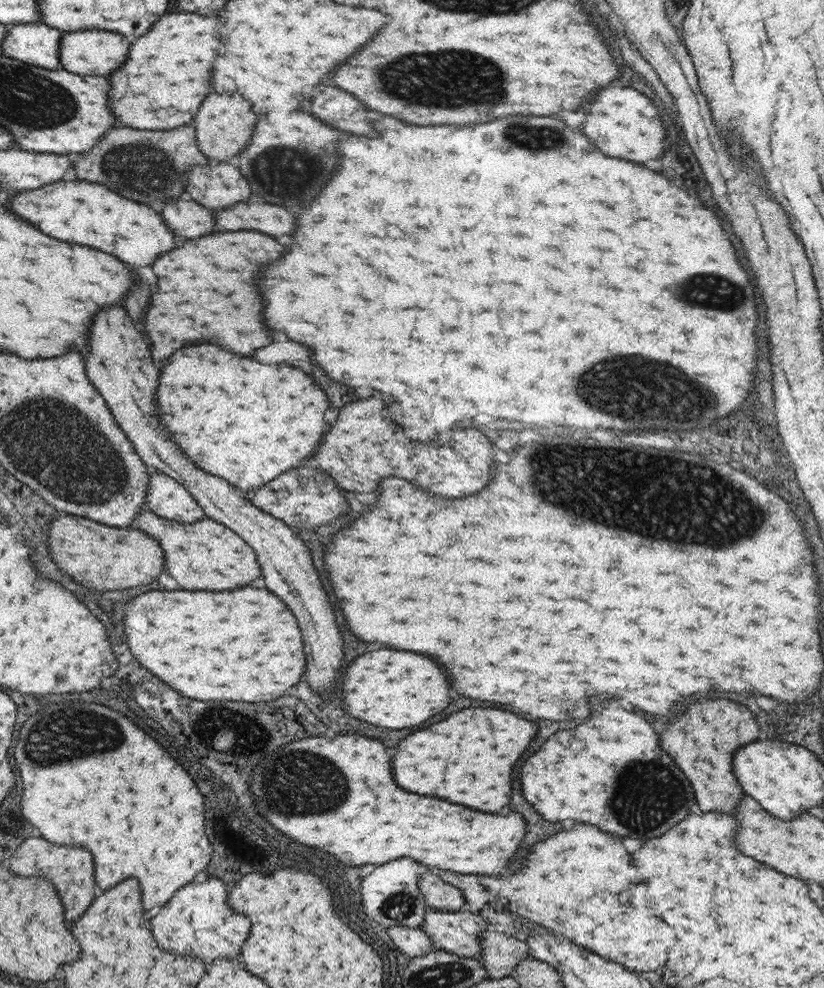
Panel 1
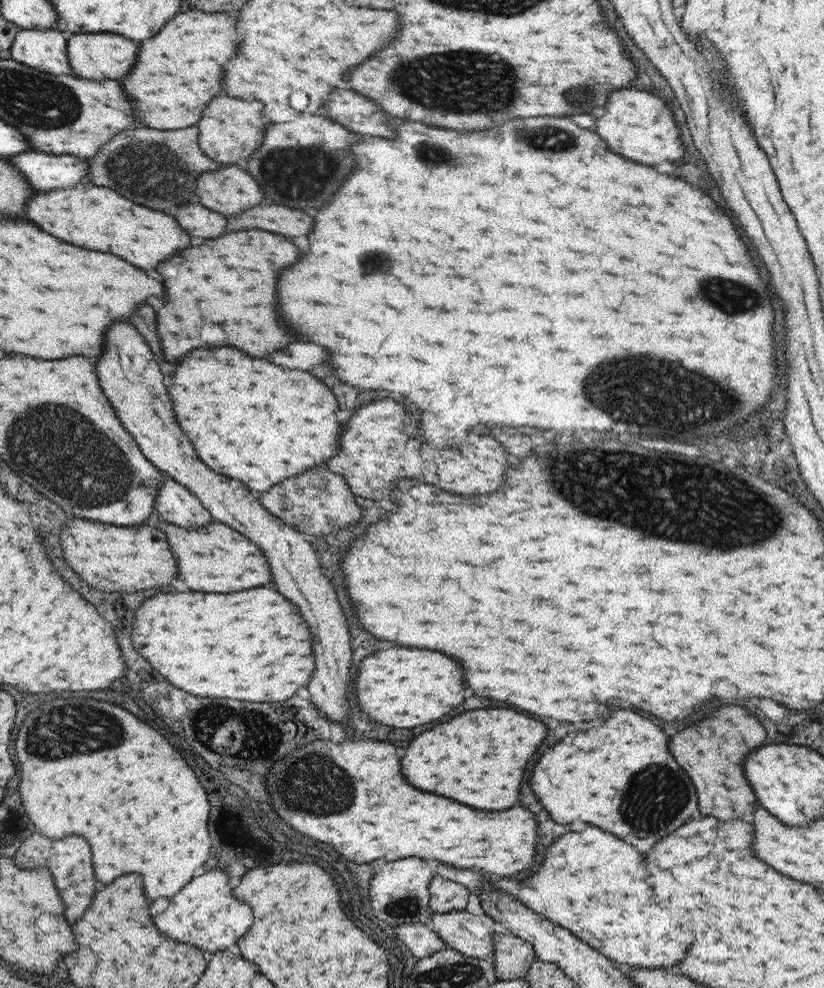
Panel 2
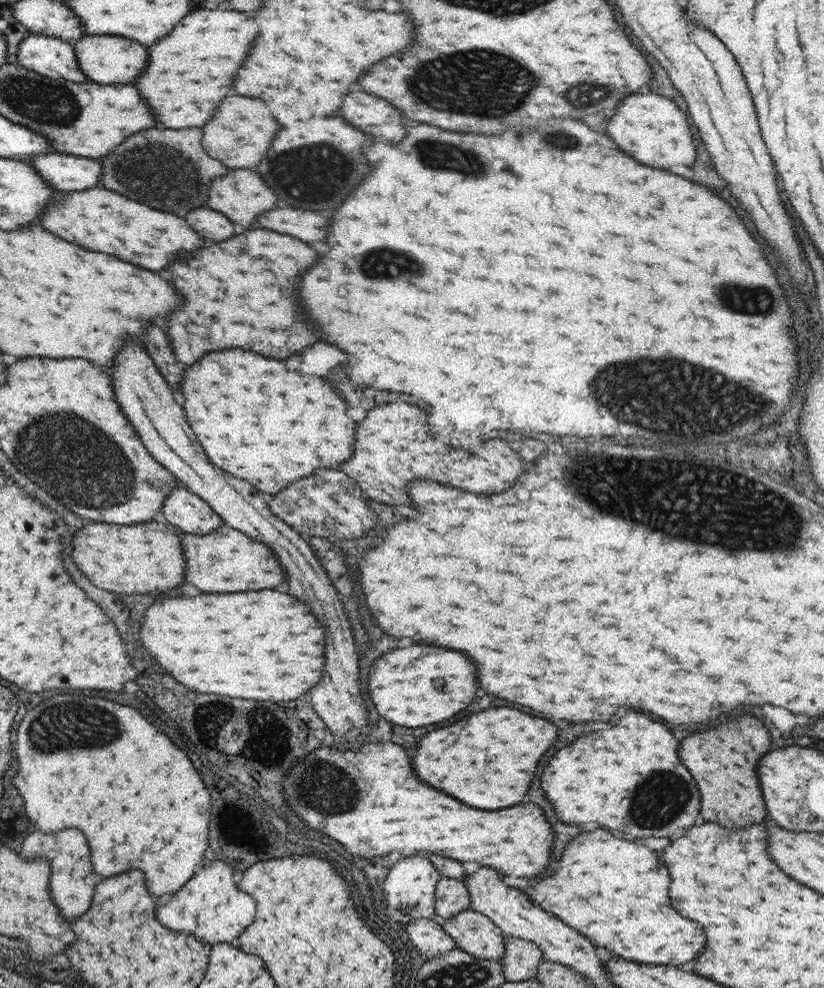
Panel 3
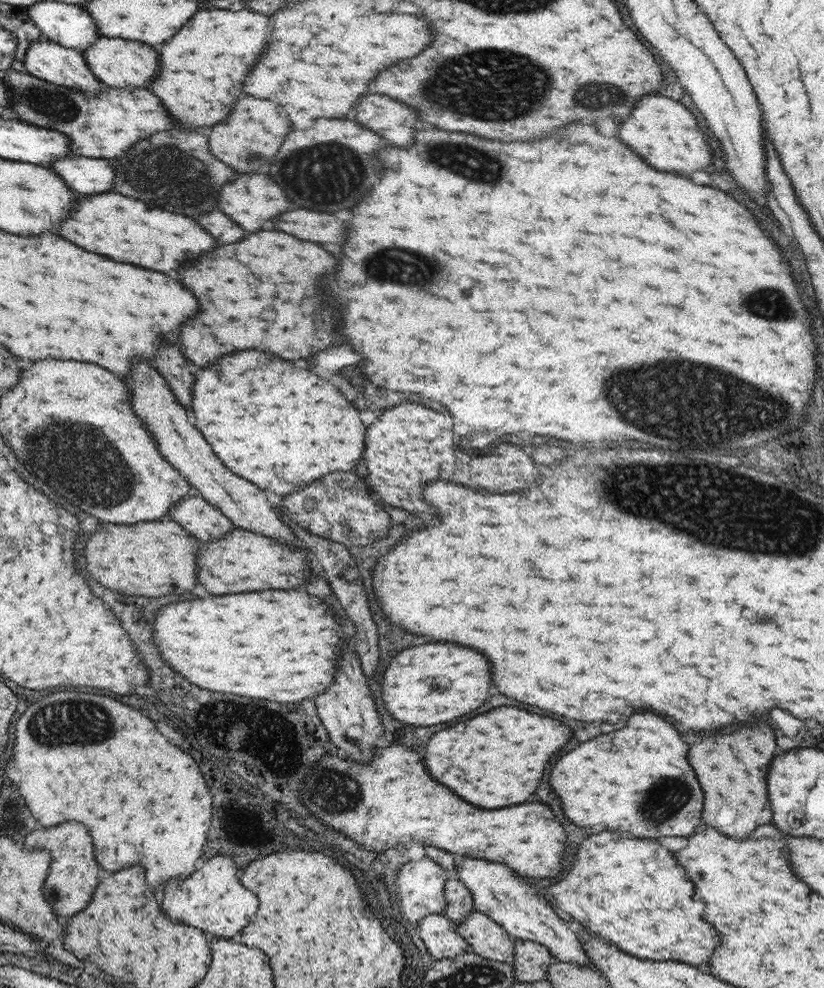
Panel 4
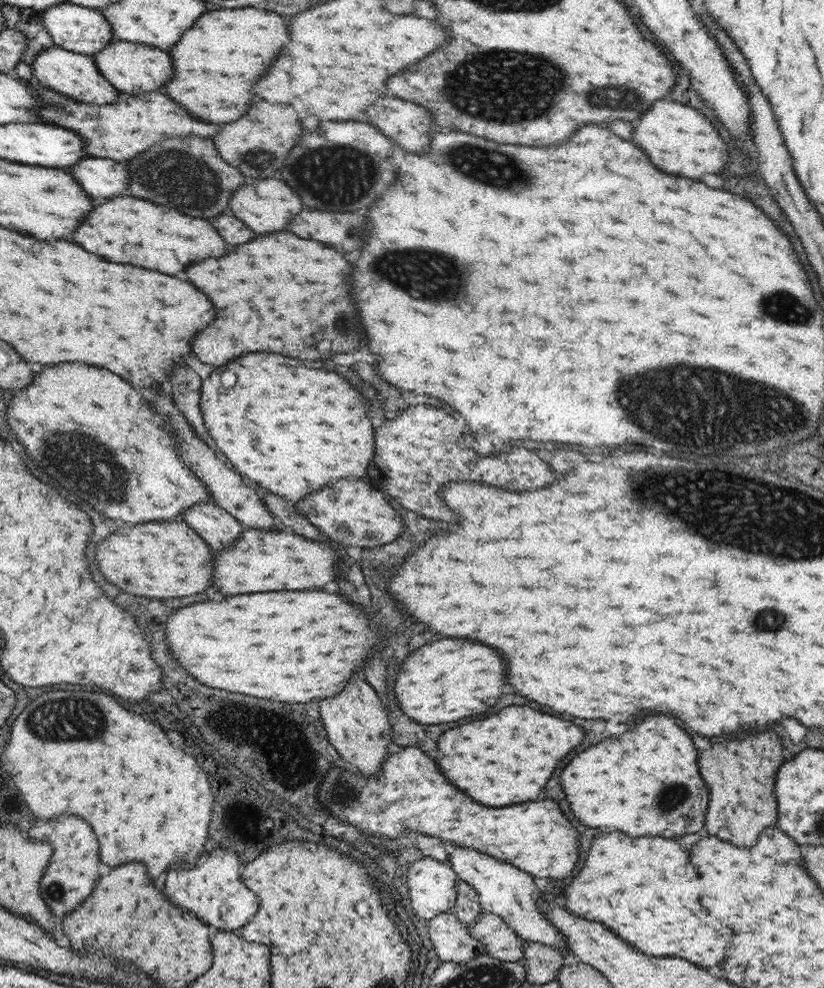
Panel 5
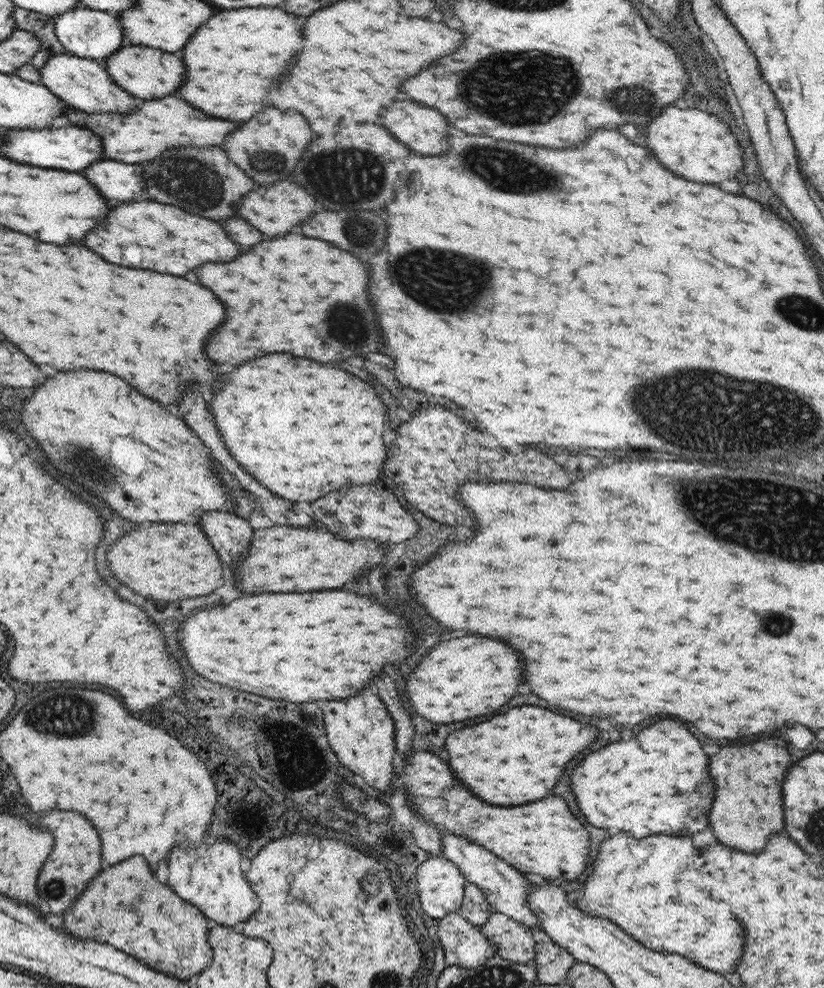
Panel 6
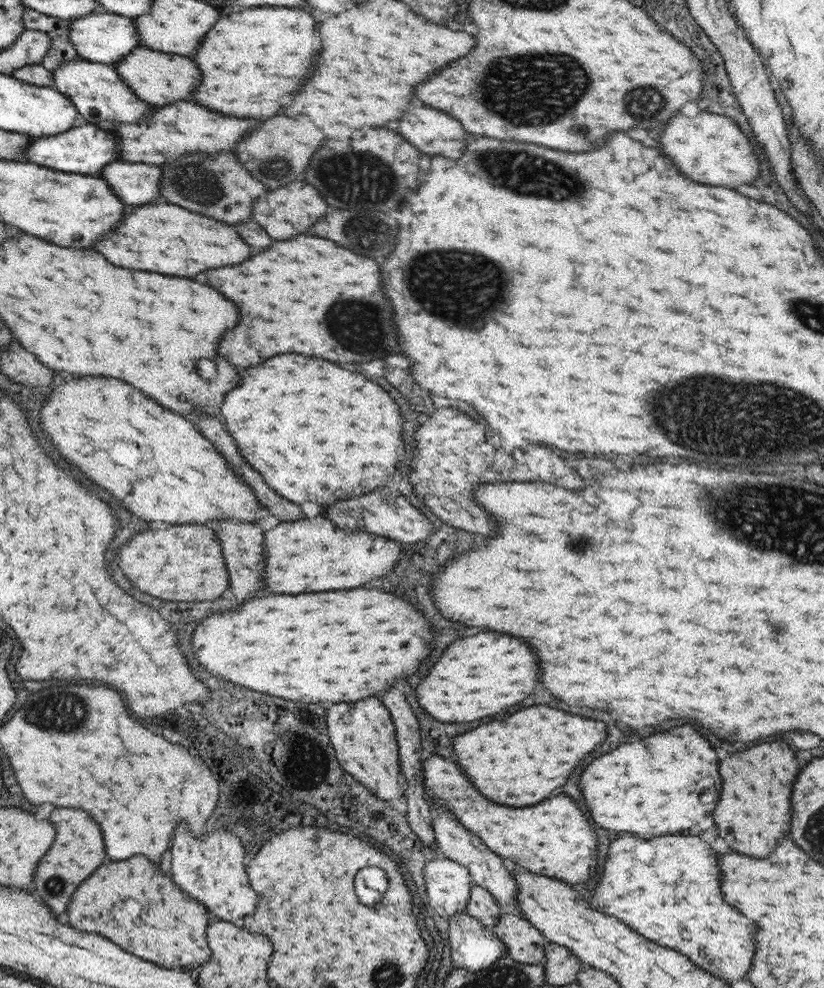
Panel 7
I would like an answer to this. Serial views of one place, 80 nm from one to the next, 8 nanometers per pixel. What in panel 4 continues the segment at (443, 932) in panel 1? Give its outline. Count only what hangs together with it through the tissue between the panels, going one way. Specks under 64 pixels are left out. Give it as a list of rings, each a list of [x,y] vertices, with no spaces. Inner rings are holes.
[[[474,910],[469,916],[456,923],[456,932],[468,942],[470,952],[483,956],[484,958],[495,960],[498,962],[510,961],[515,955],[515,938],[508,935],[502,926],[498,926],[497,922],[490,918],[487,914]]]

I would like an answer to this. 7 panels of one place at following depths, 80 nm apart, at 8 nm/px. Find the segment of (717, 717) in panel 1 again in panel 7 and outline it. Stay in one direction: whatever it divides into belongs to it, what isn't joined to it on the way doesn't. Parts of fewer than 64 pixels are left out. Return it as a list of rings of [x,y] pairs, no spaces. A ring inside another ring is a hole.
[[[784,742],[760,744],[744,752],[730,754],[730,758],[720,762],[724,790],[714,812],[714,820],[720,836],[732,850],[754,858],[766,858],[774,852],[778,840],[789,836],[792,821],[790,796],[798,772],[800,764]]]

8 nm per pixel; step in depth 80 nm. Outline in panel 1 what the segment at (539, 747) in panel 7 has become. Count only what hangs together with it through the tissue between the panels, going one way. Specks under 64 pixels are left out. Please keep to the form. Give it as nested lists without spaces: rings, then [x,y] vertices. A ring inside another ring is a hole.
[[[460,710],[402,740],[394,756],[394,780],[408,792],[454,800],[482,812],[500,812],[510,802],[514,768],[536,734],[538,728],[532,722],[512,712]]]

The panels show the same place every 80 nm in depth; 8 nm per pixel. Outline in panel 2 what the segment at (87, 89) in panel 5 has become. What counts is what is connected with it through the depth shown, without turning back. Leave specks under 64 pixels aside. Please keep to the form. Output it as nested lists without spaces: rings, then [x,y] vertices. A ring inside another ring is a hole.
[[[47,28],[19,29],[12,46],[10,58],[56,76],[76,76],[67,55],[68,35]]]

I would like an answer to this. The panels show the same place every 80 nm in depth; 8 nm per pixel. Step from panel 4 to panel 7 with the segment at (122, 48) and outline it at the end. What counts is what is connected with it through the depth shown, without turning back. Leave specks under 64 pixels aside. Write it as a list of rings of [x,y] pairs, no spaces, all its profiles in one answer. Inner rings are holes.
[[[142,45],[114,65],[114,68],[136,96],[153,106],[166,106],[179,100],[188,101],[200,84],[200,70],[194,60],[186,56],[155,51]]]

